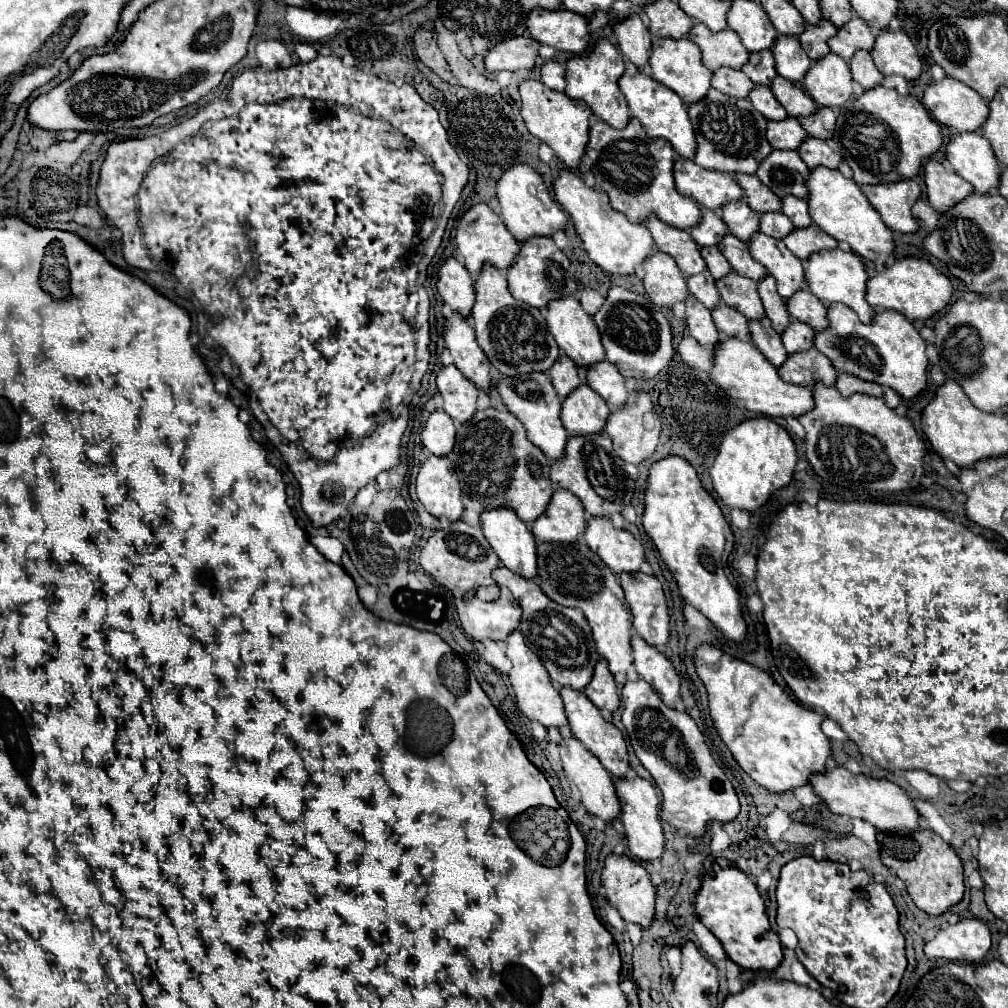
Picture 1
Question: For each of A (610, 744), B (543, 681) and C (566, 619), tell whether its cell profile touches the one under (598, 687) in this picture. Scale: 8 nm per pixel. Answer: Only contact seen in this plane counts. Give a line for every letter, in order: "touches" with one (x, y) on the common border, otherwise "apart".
A: touches (590, 701)
B: apart
C: touches (592, 675)

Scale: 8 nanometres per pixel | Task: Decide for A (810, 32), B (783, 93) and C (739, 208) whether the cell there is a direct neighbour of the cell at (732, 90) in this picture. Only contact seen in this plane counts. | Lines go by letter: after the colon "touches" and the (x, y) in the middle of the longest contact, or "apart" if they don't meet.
A: apart
B: apart
C: apart

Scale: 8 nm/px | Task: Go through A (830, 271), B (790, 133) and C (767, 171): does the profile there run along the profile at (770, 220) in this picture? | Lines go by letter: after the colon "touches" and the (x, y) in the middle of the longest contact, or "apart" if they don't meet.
A: apart
B: apart
C: apart

